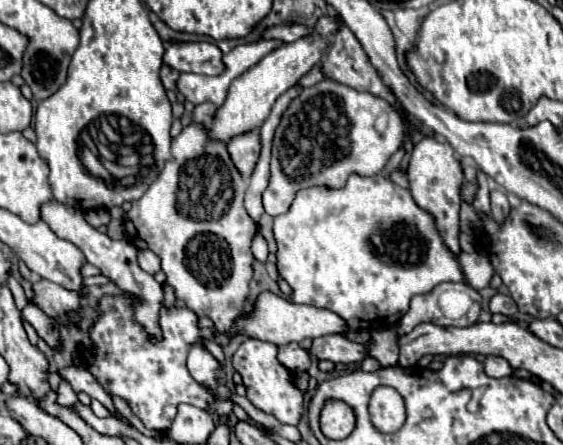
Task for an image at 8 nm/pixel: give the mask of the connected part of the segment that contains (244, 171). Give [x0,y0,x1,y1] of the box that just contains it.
[226,131,260,179]

